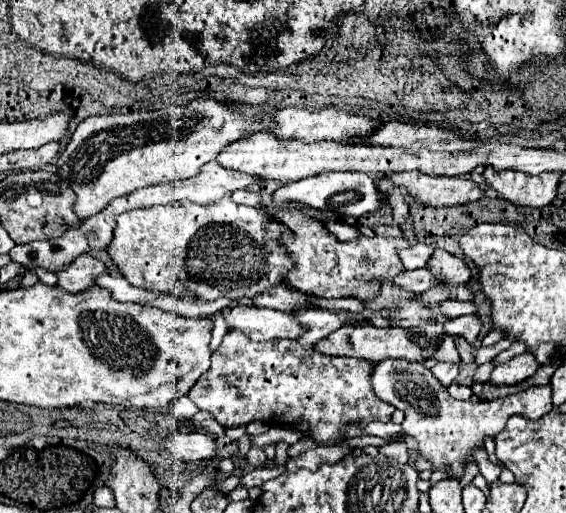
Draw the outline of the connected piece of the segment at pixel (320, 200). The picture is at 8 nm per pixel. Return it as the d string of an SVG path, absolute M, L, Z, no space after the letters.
M330 172L330 174L318 174L310 178L302 178L298 182L284 184L280 190L274 194L274 206L282 204L306 204L312 208L322 208L322 210L334 210L340 214L348 214L354 218L360 218L362 214L376 212L384 198L376 186L376 180L364 172Z

